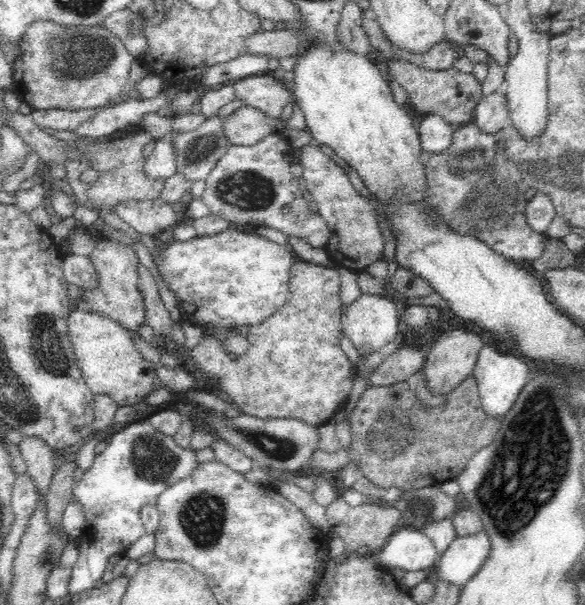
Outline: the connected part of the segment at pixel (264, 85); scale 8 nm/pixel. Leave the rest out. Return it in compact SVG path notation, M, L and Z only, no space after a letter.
M251 75L230 84L234 87L236 102L246 103L274 119L280 118L283 107L292 103L290 85L272 75Z

